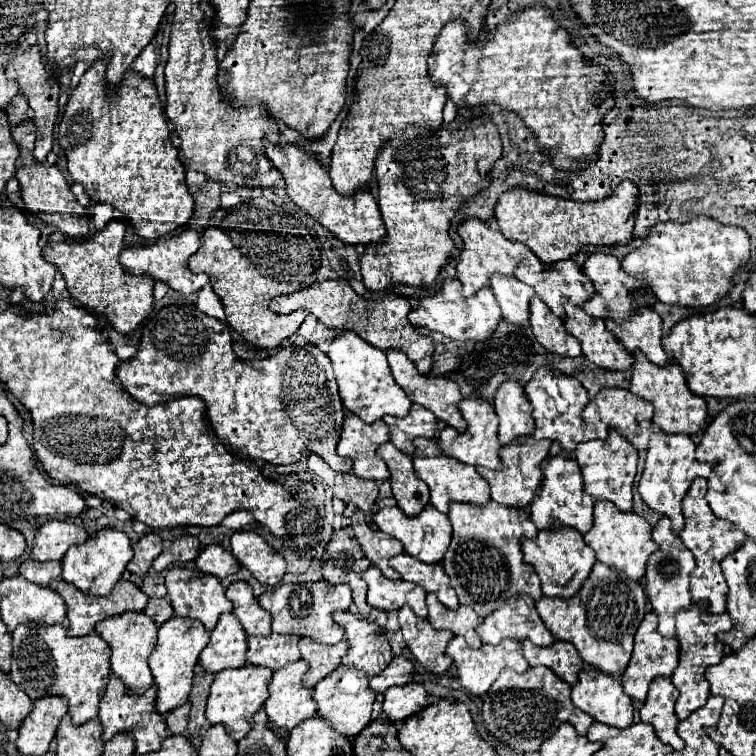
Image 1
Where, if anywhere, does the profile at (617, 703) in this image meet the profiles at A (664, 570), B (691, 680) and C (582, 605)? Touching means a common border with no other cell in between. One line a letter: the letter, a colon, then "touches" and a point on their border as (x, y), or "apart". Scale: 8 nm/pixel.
A: apart
B: apart
C: touches (599, 670)

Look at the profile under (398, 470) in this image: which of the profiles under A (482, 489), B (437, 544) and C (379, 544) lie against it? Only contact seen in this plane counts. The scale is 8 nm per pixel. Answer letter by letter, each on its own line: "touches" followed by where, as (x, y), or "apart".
A: touches (421, 480)
B: touches (411, 516)
C: apart

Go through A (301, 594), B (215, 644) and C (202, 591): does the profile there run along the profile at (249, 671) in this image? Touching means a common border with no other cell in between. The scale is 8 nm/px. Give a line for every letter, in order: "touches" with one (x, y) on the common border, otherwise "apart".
A: apart
B: touches (230, 667)
C: apart

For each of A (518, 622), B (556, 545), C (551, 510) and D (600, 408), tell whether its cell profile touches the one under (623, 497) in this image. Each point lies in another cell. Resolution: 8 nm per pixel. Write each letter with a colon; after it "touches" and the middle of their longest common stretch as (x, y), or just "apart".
A: apart
B: apart
C: touches (582, 478)
D: touches (625, 438)

